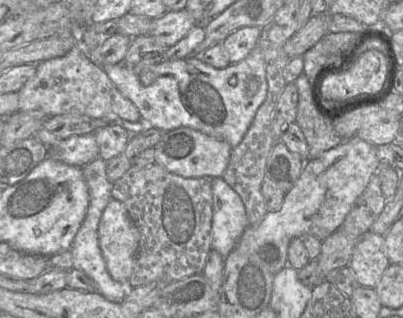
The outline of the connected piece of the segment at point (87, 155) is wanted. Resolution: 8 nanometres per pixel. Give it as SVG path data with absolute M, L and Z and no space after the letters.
M94 134L71 136L47 149L49 158L80 168L99 158L99 147Z

